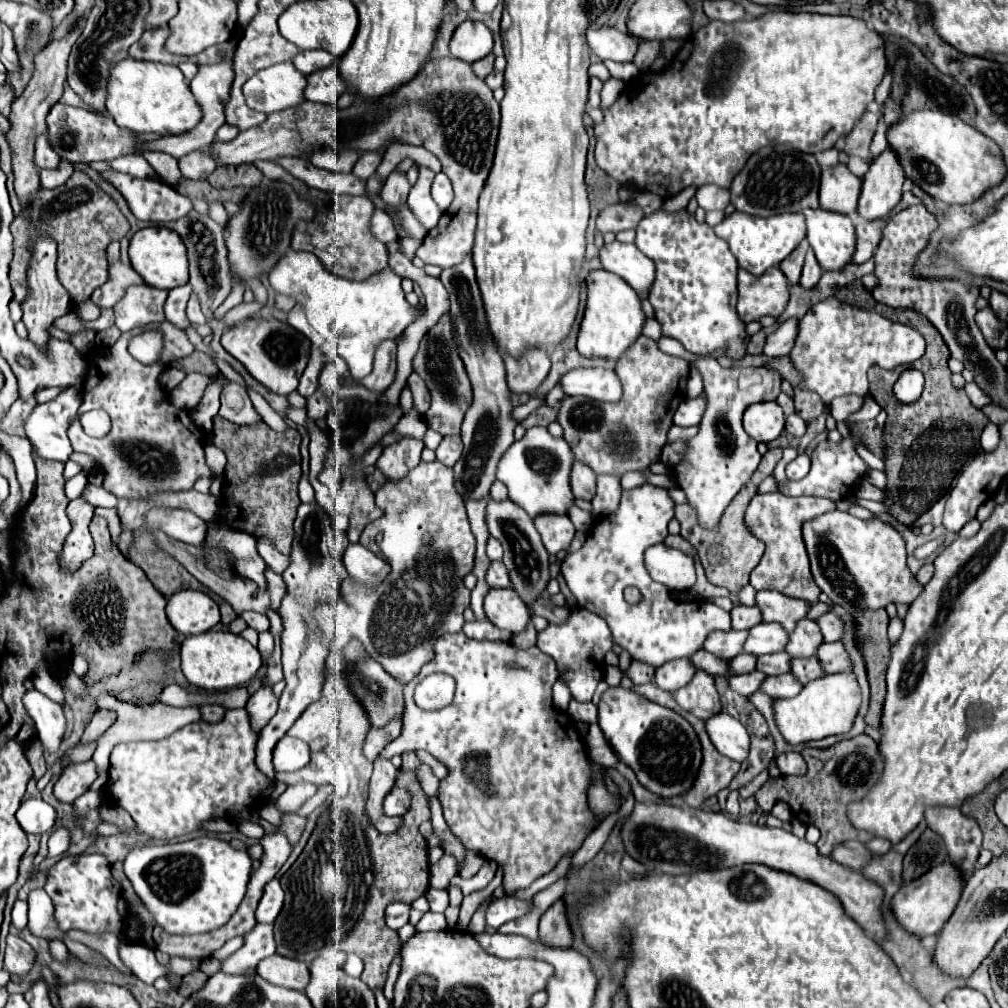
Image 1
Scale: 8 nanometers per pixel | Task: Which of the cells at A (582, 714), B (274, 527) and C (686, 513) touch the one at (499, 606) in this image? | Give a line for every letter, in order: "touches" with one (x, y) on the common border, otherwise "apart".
A: apart
B: apart
C: apart

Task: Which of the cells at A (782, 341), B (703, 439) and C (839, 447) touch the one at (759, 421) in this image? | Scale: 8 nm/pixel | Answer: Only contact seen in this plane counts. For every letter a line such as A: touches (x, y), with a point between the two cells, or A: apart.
A: apart
B: touches (742, 416)
C: apart

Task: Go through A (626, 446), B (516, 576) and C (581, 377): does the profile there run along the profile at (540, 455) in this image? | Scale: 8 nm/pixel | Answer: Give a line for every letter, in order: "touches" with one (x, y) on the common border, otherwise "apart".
A: touches (571, 467)
B: touches (521, 507)
C: apart

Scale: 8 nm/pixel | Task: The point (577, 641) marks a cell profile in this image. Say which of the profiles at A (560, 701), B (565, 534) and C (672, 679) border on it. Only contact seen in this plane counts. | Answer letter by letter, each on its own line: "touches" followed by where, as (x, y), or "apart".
A: touches (566, 685)
B: apart
C: apart

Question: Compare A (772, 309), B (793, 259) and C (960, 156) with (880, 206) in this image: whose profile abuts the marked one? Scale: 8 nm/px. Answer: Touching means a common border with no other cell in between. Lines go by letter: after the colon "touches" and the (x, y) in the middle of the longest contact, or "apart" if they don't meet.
A: apart
B: apart
C: touches (899, 159)

